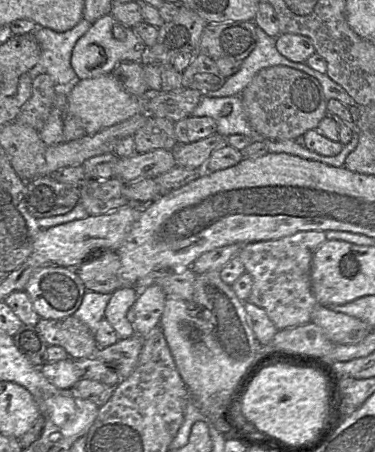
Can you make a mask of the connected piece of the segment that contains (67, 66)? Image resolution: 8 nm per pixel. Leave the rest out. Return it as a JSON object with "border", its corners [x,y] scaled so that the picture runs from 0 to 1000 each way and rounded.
{"border":[[[221,40],[173,71],[115,60],[99,60],[85,71],[109,108],[101,157],[125,162],[155,195],[184,195],[205,177],[189,146],[192,113],[203,93],[243,55],[245,51]]]}

